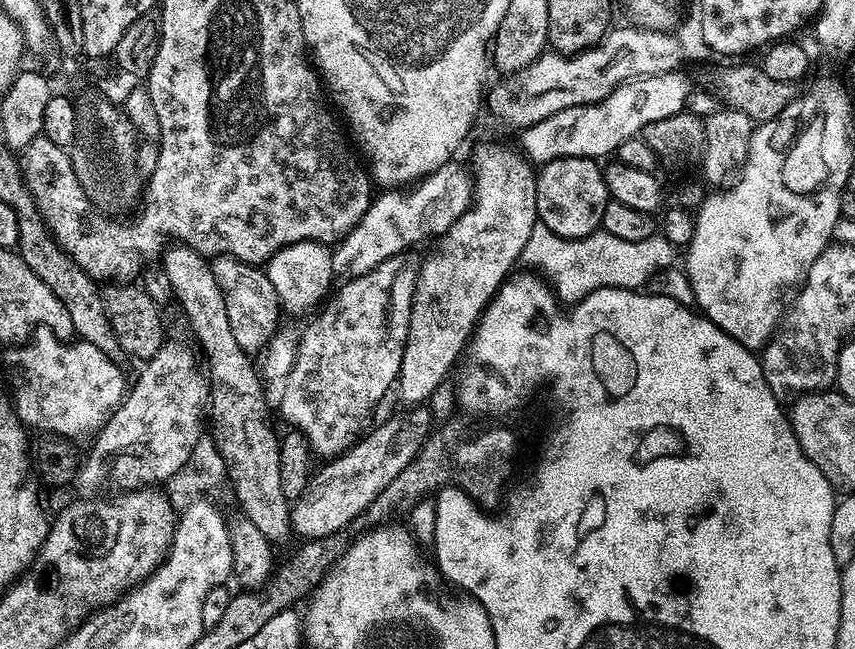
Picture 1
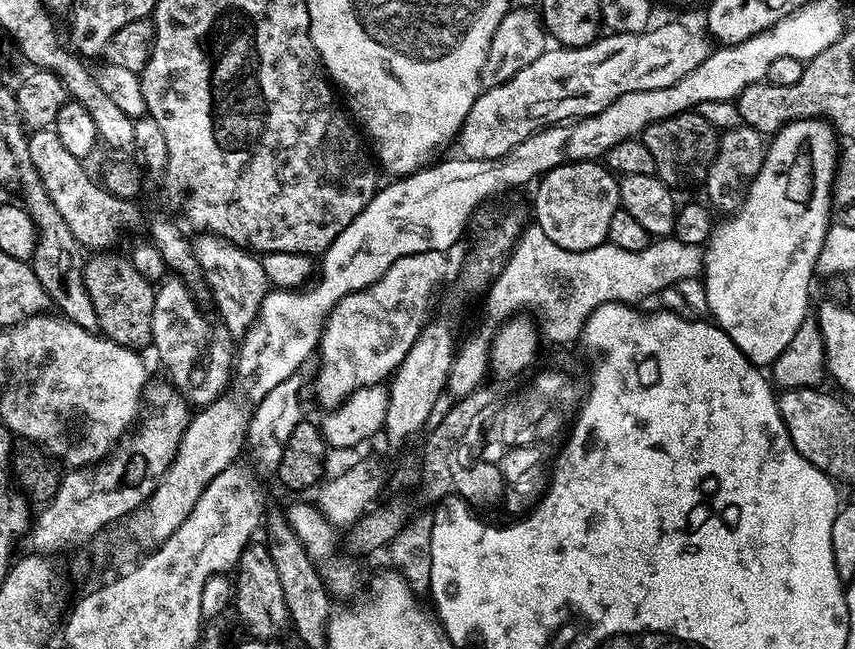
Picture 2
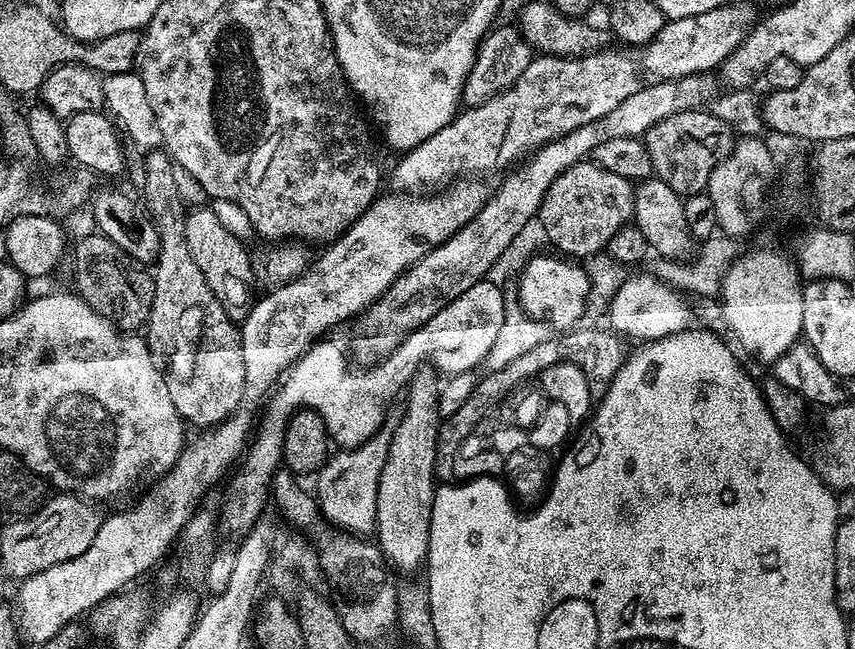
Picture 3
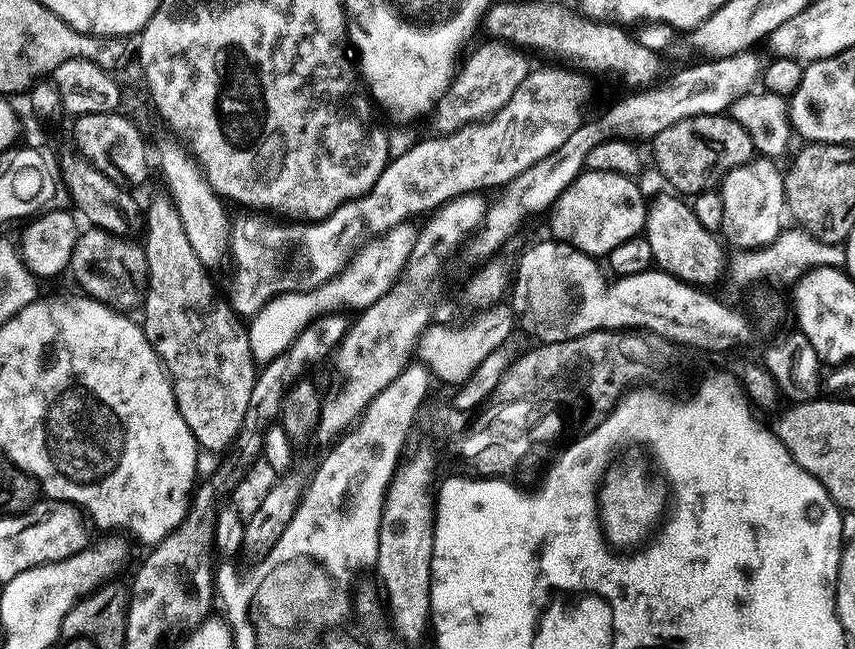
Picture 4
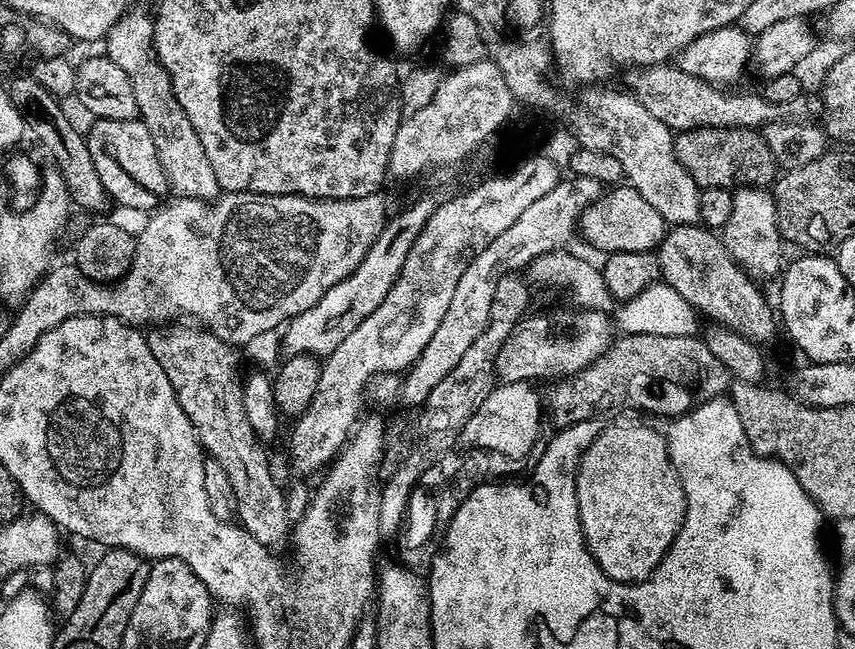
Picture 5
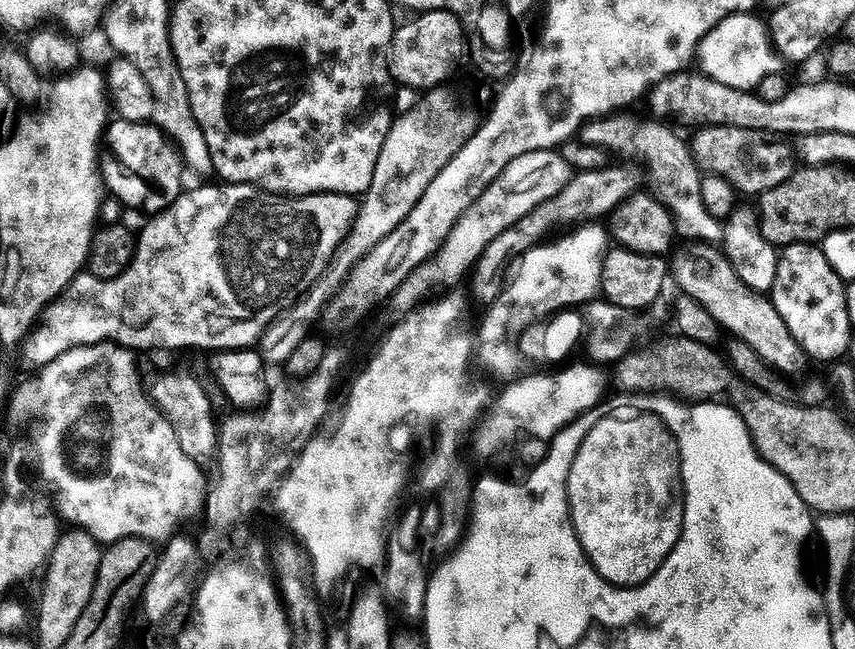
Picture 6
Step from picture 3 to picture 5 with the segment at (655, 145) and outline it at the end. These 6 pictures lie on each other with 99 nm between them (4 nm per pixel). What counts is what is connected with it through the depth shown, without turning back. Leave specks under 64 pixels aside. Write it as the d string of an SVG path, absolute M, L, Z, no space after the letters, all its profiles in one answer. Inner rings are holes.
M691 128L675 137L676 157L701 189L764 186L777 175L778 167L759 131L751 128Z

